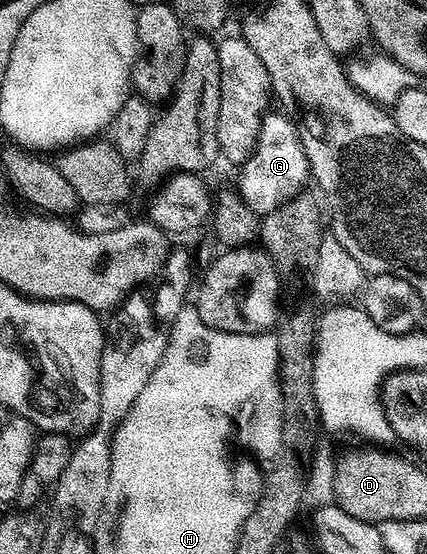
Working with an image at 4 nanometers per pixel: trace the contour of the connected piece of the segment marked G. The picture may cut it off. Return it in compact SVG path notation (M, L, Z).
M266 112L261 121L261 130L257 147L253 150L245 164L240 166L241 178L235 186L242 200L249 204L251 211L264 215L275 211L283 199L298 194L301 184L310 180L309 160L305 154L303 137L297 134L297 129L281 113Z

